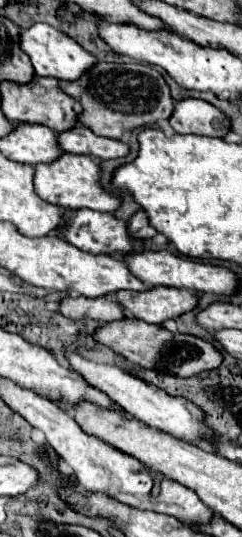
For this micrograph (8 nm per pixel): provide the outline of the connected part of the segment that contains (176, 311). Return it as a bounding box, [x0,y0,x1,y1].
[117,287,199,325]

